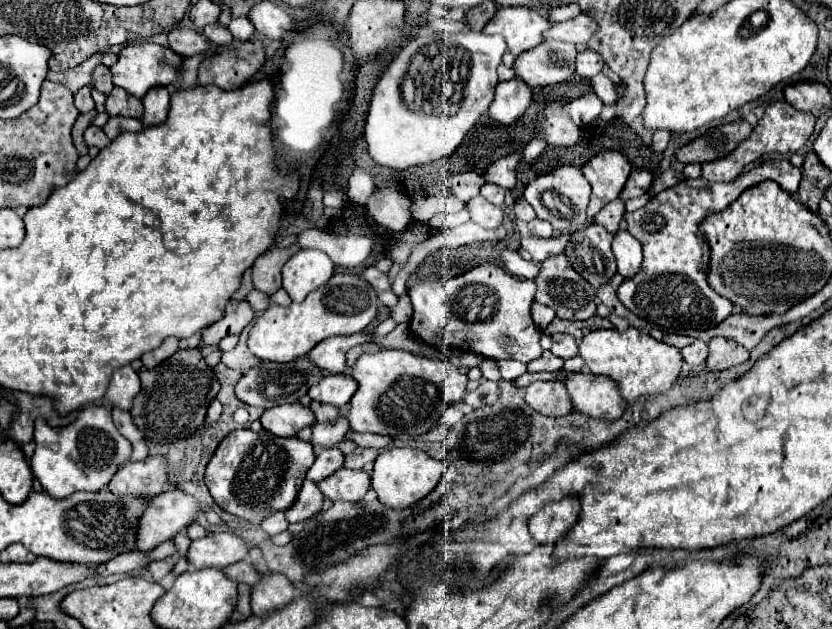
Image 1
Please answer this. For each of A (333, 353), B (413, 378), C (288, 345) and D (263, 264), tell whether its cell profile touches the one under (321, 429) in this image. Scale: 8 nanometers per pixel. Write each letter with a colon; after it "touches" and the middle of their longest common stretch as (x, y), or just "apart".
A: apart
B: touches (347, 420)
C: apart
D: apart

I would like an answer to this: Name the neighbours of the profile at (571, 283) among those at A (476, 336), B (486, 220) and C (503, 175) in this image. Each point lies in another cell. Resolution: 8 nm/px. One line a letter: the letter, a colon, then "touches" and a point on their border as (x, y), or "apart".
A: touches (536, 290)
B: apart
C: apart

